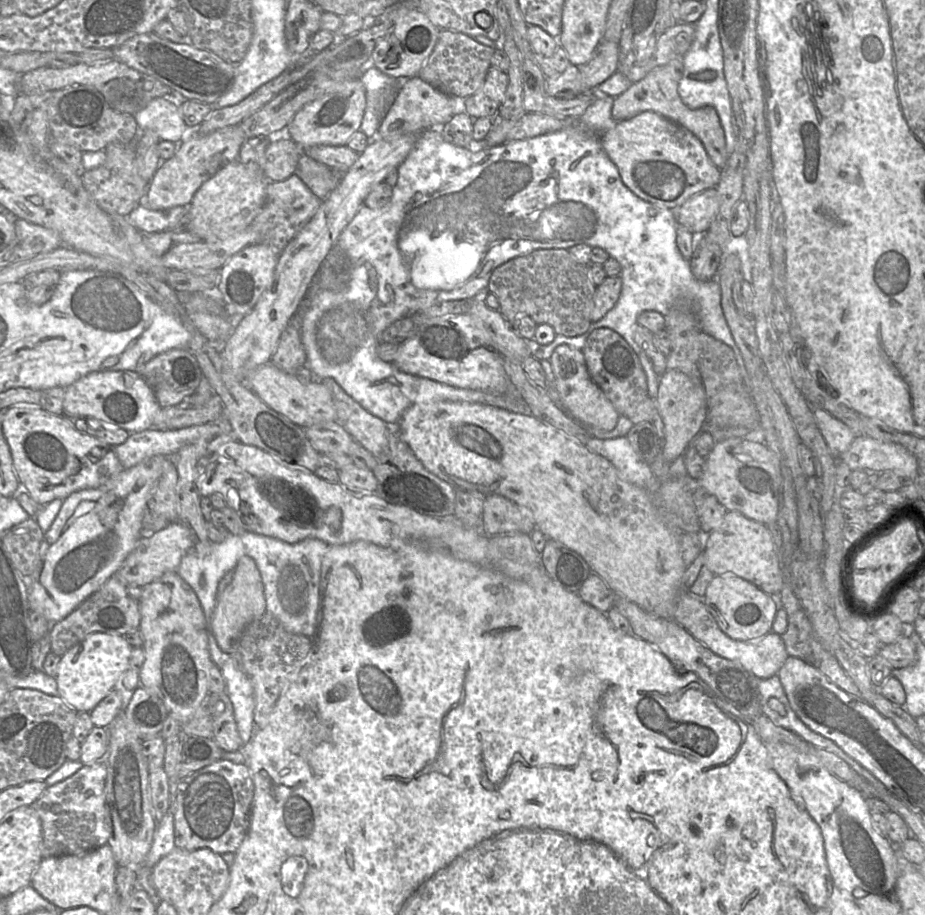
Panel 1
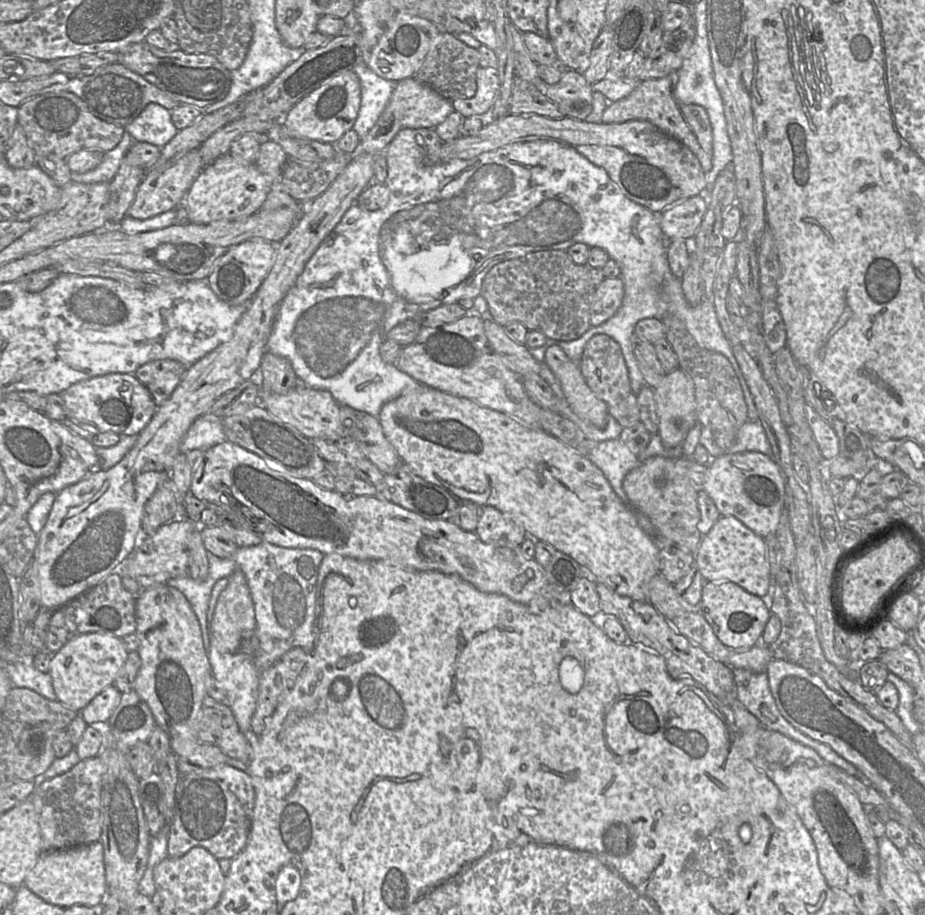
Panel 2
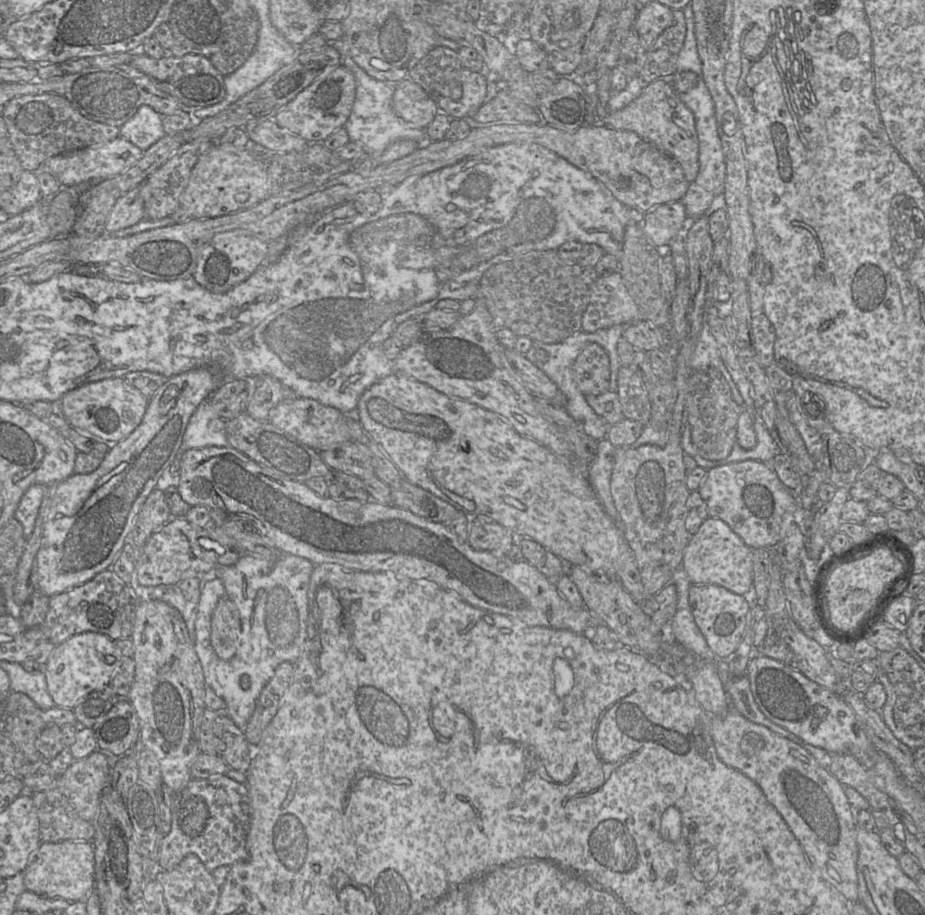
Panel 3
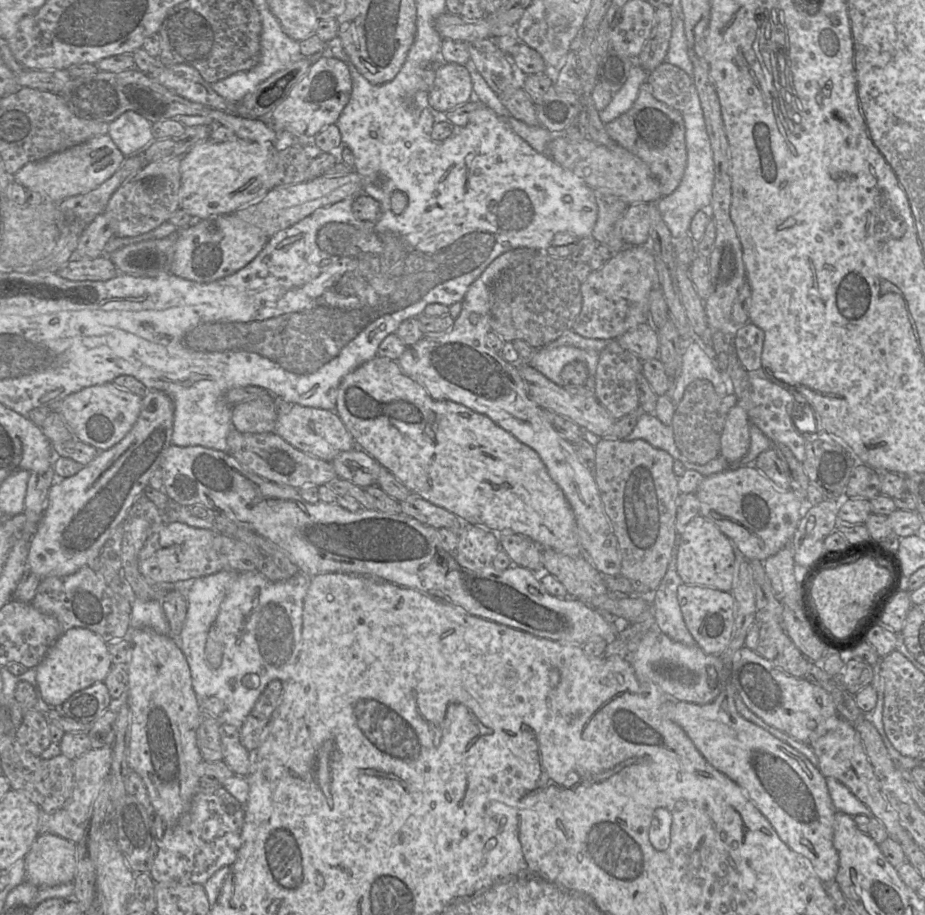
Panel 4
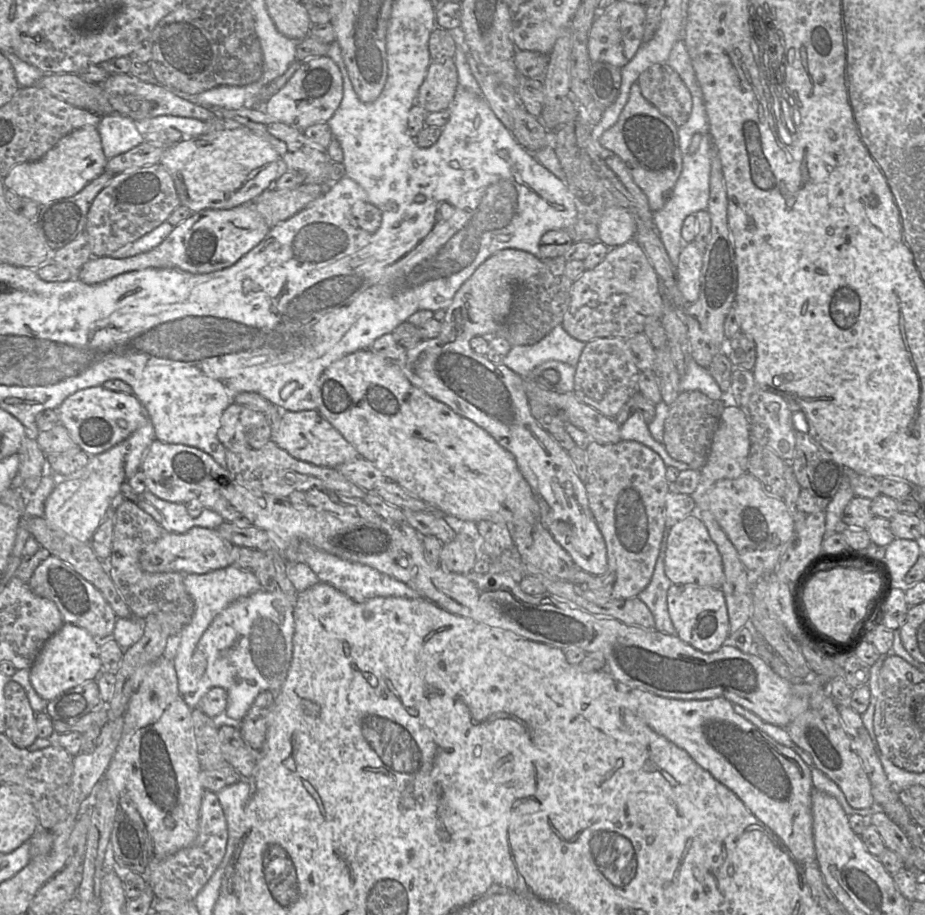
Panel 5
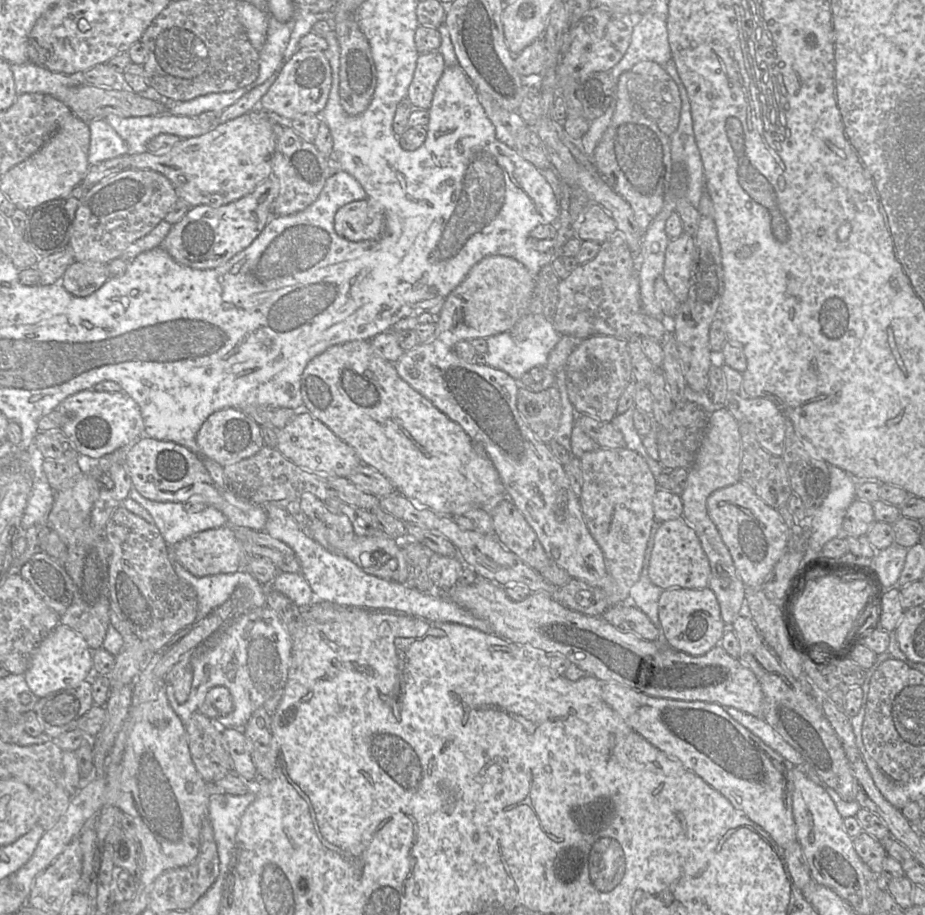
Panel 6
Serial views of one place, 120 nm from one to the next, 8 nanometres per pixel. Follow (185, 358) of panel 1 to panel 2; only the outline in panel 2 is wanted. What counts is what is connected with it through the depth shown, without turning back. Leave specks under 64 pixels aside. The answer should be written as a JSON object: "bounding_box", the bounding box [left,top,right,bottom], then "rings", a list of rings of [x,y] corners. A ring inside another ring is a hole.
{"bounding_box":[134,359,188,406],"rings":[[[173,359],[153,360],[140,366],[134,376],[148,389],[156,406],[161,406],[174,392],[188,366]]]}

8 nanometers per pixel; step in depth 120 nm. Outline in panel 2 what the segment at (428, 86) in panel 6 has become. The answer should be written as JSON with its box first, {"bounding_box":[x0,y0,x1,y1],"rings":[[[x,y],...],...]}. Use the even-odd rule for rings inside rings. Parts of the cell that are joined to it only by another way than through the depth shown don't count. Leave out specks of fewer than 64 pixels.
{"bounding_box":[452,67,499,120],"rings":[[[479,67],[476,83],[477,90],[472,98],[452,100],[452,106],[465,118],[479,116],[487,120],[499,89],[497,70]]]}

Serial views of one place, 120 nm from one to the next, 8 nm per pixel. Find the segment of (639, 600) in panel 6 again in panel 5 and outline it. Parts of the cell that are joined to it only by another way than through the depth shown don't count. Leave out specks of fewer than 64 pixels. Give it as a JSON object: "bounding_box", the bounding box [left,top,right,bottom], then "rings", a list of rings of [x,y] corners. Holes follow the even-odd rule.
{"bounding_box":[637,529,676,635],"rings":[[[665,529],[660,553],[650,583],[638,594],[637,598],[643,601],[651,611],[655,629],[668,635],[676,635],[676,629],[671,621],[667,607],[667,592],[673,584],[664,572],[664,559],[667,547],[667,534]]]}

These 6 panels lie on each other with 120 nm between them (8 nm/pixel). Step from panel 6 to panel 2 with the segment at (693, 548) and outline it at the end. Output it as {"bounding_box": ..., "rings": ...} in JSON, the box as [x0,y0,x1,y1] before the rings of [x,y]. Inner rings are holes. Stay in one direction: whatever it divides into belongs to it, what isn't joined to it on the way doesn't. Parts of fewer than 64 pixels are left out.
{"bounding_box":[694,516,771,597],"rings":[[[721,516],[702,537],[694,563],[707,582],[728,580],[759,597],[770,592],[771,567],[765,539],[734,516]]]}

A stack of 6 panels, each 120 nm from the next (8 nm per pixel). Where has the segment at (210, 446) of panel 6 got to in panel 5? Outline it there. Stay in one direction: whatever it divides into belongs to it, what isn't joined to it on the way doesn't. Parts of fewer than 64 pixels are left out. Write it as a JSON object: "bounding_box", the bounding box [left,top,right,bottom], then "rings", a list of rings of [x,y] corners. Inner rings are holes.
{"bounding_box":[217,403,271,450],"rings":[[[232,403],[221,415],[217,438],[226,450],[259,449],[271,440],[271,429],[265,414]]]}

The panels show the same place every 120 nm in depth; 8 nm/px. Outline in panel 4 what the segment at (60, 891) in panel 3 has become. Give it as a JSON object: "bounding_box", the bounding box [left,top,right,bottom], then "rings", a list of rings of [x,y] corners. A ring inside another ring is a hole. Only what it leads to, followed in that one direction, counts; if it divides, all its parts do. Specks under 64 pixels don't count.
{"bounding_box":[24,834,76,887],"rings":[[[39,834],[24,860],[25,880],[37,887],[72,883],[76,844],[55,834]]]}

